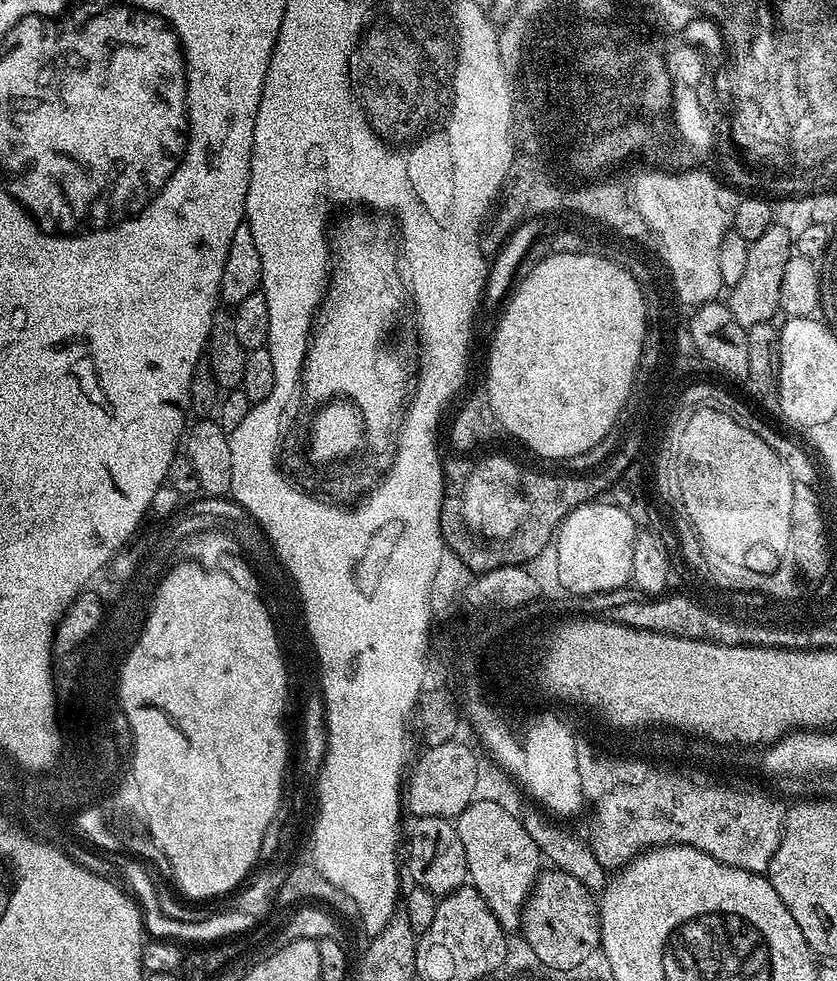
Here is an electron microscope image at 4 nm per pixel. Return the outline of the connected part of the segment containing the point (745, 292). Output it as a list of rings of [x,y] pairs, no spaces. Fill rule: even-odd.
[[[774,222],[762,238],[751,241],[748,246],[748,257],[746,258],[746,270],[742,278],[736,284],[731,285],[732,292],[726,297],[726,303],[730,314],[739,324],[748,329],[755,323],[766,323],[771,321],[780,312],[780,295],[782,294],[782,273],[786,270],[786,262],[794,254],[794,236],[788,233],[780,225]]]

